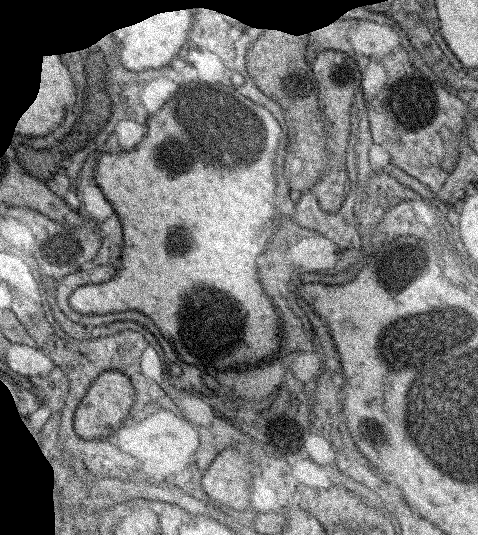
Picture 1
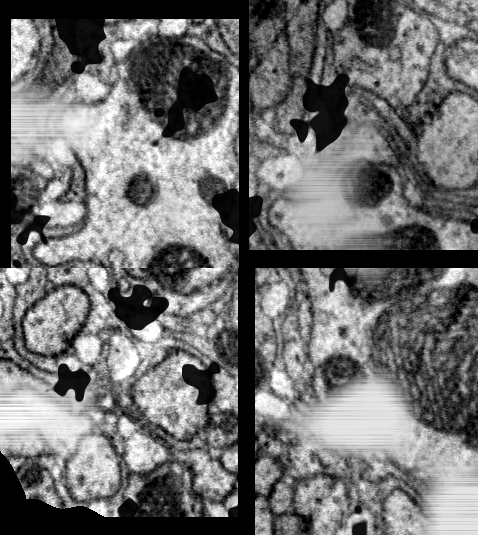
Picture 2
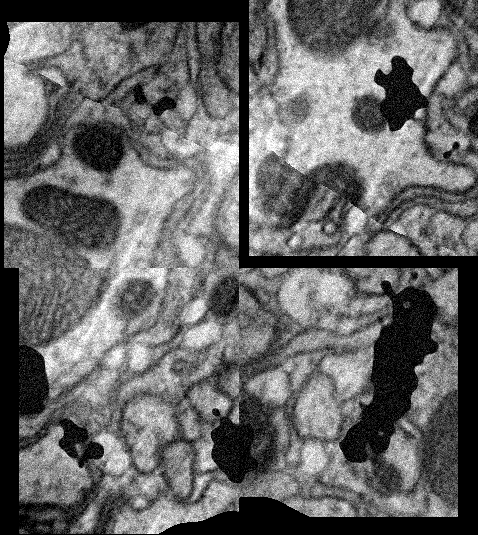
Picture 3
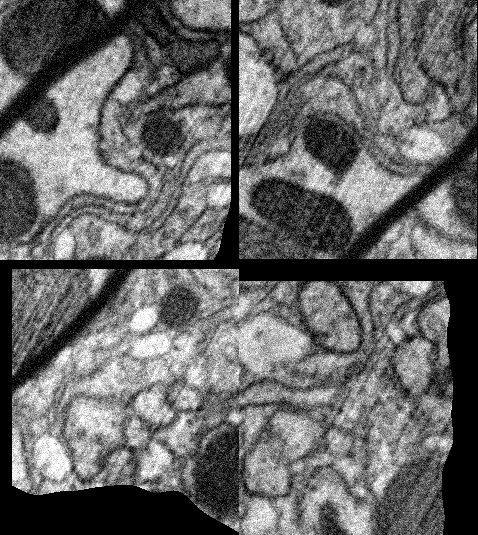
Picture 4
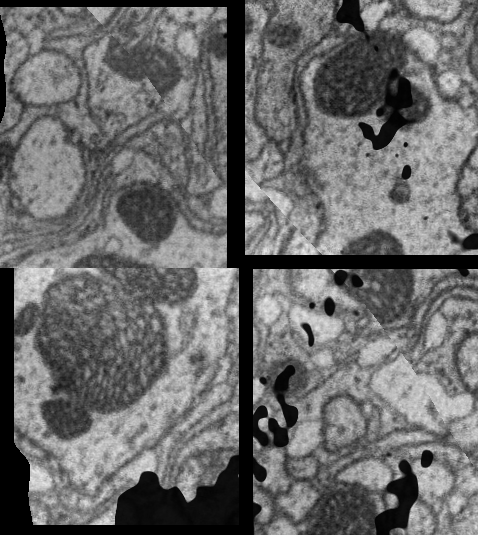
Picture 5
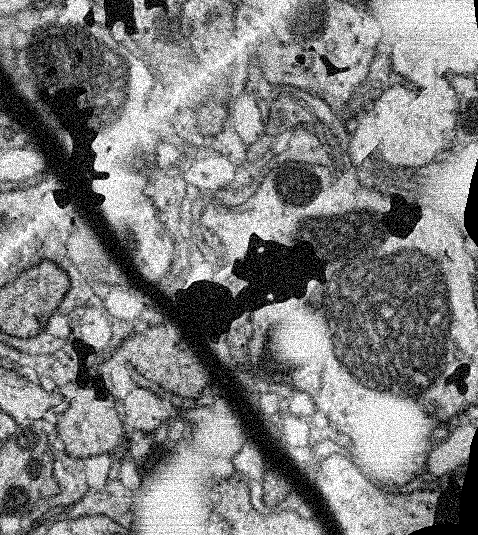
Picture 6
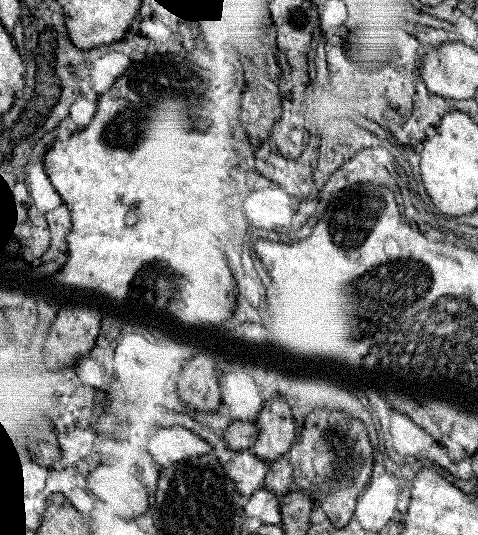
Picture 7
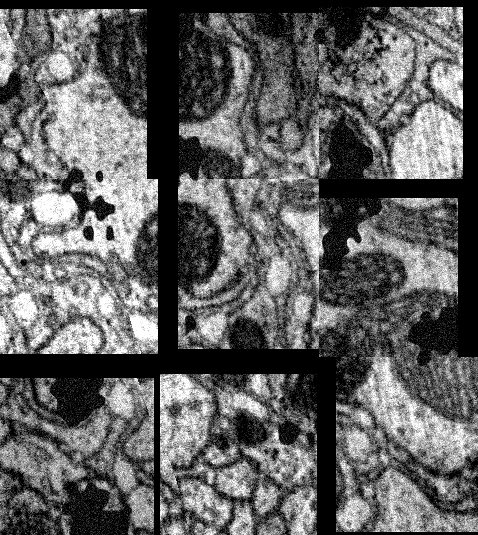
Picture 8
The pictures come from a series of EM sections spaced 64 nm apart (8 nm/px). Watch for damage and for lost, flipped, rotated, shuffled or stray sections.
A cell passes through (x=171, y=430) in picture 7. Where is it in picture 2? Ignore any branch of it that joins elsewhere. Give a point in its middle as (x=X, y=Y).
(x=143, y=453)

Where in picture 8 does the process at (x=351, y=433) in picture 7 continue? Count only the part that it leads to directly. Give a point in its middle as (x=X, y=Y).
(x=301, y=509)

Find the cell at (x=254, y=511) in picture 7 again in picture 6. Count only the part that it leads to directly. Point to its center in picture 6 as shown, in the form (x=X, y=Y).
(x=250, y=460)

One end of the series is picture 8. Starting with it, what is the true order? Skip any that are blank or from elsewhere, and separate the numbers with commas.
8, 6, 2, 3, 4, 1, 5, 7

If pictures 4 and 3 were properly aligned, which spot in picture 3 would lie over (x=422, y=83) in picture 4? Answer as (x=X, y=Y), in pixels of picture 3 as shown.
(x=224, y=96)

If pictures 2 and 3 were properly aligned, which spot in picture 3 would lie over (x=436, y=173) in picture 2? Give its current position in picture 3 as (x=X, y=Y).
(x=27, y=133)

